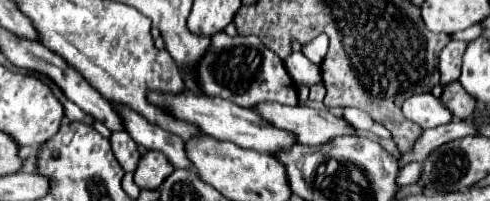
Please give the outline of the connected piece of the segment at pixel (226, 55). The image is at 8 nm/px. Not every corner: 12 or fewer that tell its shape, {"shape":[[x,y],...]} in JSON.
{"shape":[[211,37],[197,67],[207,95],[257,107],[299,103],[259,37]]}

